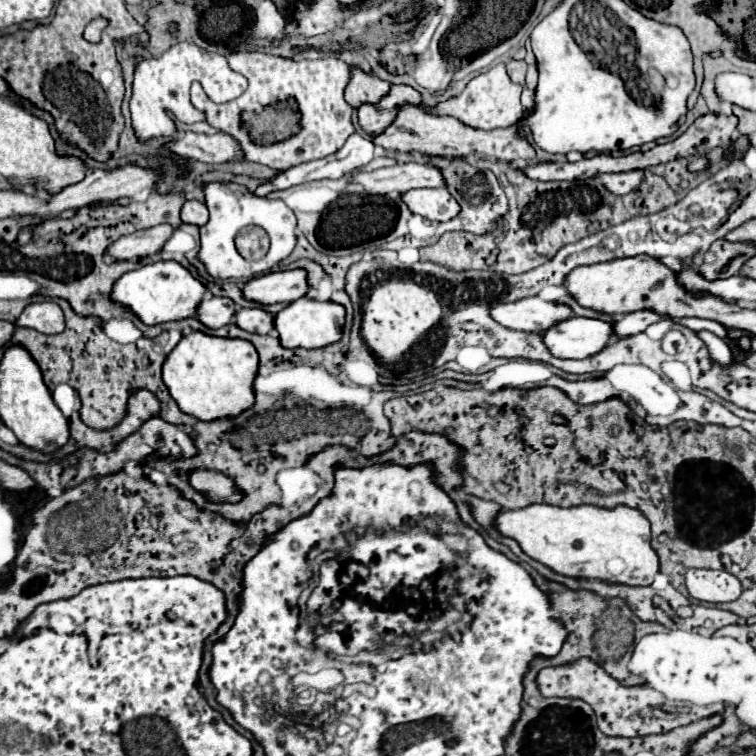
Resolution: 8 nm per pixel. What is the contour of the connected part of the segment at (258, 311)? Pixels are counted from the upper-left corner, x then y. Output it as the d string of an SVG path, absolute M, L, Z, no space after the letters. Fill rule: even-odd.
M246 307L246 309L240 309L234 317L236 325L250 331L250 333L260 333L260 335L266 335L274 329L274 323L272 323L274 315L270 315L268 311L264 311L262 307Z

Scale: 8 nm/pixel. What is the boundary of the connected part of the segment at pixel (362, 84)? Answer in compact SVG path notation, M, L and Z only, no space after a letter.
M350 67L350 81L344 89L344 97L352 107L360 107L362 103L376 103L390 89L388 81L382 81L374 75L364 73L360 67Z

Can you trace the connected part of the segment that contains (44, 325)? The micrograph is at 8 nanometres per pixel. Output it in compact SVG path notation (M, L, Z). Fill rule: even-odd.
M54 301L30 303L22 311L18 325L32 327L44 335L58 335L60 331L64 331L64 313Z

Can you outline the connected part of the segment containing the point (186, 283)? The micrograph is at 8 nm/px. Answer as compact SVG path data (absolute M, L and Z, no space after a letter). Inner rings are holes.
M158 261L152 265L144 265L136 271L124 273L112 289L112 299L126 305L146 325L156 325L196 315L196 307L200 307L200 299L204 299L206 291L206 285L194 279L192 273L178 261Z

